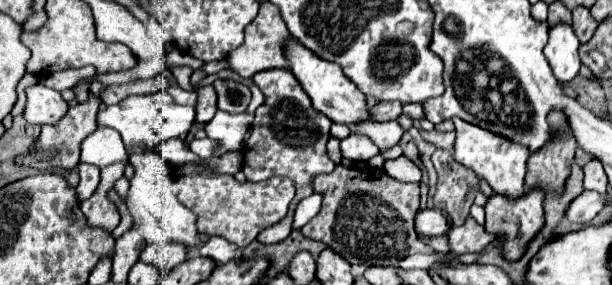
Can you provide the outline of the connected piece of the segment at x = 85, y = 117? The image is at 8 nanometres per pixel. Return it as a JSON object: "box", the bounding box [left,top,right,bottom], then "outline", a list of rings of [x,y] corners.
{"box":[16,94,98,170],"outline":[[[90,94],[86,104],[68,108],[66,116],[54,124],[54,126],[42,126],[40,136],[34,144],[36,152],[26,152],[26,156],[20,156],[20,160],[16,160],[16,164],[20,164],[22,168],[34,168],[34,154],[48,150],[48,148],[58,148],[58,156],[52,158],[52,170],[56,168],[64,168],[64,170],[72,170],[74,162],[78,162],[80,156],[80,142],[92,132],[96,130],[96,112],[98,112],[98,100]]]}

